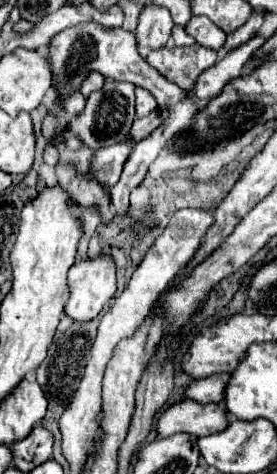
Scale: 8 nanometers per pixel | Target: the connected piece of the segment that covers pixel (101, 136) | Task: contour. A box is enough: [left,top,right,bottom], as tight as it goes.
[68,80,134,150]

